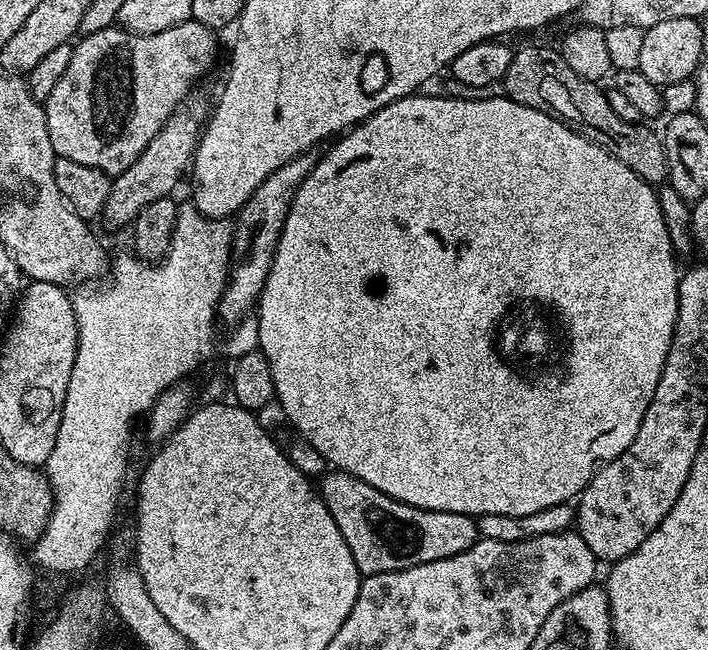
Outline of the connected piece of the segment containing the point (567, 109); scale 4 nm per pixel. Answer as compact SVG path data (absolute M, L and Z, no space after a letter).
M517 47L504 75L503 88L503 95L507 99L560 120L568 128L574 129L579 136L594 141L610 154L614 154L618 162L626 162L626 166L630 166L630 170L634 170L634 174L638 174L638 178L642 178L647 184L660 186L667 181L668 159L663 139L657 133L655 136L650 129L643 128L643 123L631 124L618 118L618 114L610 110L607 91L595 80L578 78L578 74L574 74L574 70L566 66L555 47Z

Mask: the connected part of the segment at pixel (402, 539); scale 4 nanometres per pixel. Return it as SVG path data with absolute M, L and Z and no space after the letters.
M328 470L318 480L318 491L324 499L330 518L338 522L350 554L358 566L361 577L406 570L435 560L445 560L462 550L470 550L481 539L475 519L466 514L454 514L446 510L422 510L401 500L382 494L374 486L362 482L349 472Z

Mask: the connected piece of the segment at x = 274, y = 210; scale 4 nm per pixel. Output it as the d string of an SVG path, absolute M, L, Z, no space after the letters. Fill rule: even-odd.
M309 150L286 162L286 166L278 166L278 170L274 170L274 174L270 174L266 182L254 190L254 194L250 194L248 201L236 213L232 228L230 275L224 283L220 305L216 308L216 318L221 325L241 324L249 319L250 313L257 307L264 283L270 274L270 266L274 262L282 226L286 226L286 214L290 214L290 206L294 202L294 194L302 186L306 174L312 172L317 159L317 153Z

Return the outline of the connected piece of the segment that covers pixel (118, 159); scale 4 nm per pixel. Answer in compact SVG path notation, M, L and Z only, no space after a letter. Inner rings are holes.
M189 18L178 26L170 26L170 30L158 30L158 34L138 34L113 26L83 37L81 44L77 43L72 49L66 74L58 78L58 86L54 86L48 99L43 101L50 146L54 146L57 157L82 162L82 166L94 166L113 178L134 166L138 154L150 146L176 107L195 89L192 87L196 80L211 70L216 60L216 36L213 29Z

